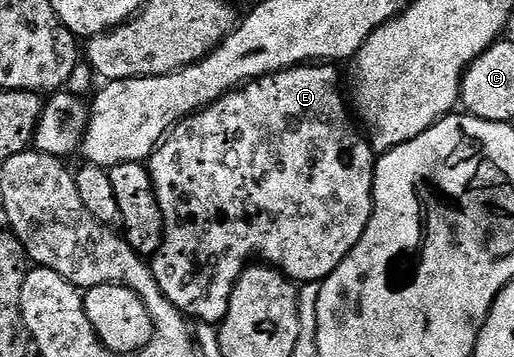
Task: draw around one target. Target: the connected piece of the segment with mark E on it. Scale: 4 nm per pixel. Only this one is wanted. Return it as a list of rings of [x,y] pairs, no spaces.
[[[312,62],[301,64],[298,68],[286,68],[283,72],[270,72],[259,80],[248,80],[234,92],[226,92],[208,108],[202,108],[201,111],[180,120],[163,143],[151,153],[149,171],[163,219],[163,244],[150,261],[150,267],[165,298],[169,298],[169,302],[173,302],[173,306],[177,306],[177,310],[192,321],[212,326],[222,324],[239,276],[256,258],[272,268],[278,268],[284,276],[300,285],[319,284],[329,274],[333,274],[337,266],[341,266],[343,259],[365,234],[367,223],[371,220],[377,156],[372,152],[366,135],[357,127],[349,111],[344,89],[343,92],[339,89],[339,72],[335,68],[338,67],[331,62]]]

